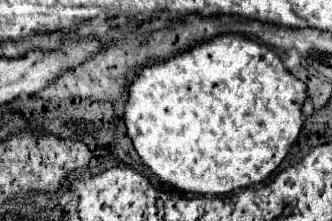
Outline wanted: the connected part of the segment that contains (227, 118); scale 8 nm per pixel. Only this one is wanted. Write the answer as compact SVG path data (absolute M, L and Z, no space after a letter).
M225 34L225 36L215 36L213 40L205 42L205 44L197 44L187 52L181 52L169 60L163 62L155 62L151 66L145 66L135 80L129 84L129 98L125 102L125 112L123 112L123 120L127 126L127 136L133 142L133 148L137 150L137 154L141 156L141 160L147 164L147 168L157 174L163 182L175 186L177 190L183 192L195 192L195 194L205 194L205 196L221 196L221 194L229 194L241 188L247 188L251 184L259 184L263 180L267 180L267 176L281 164L281 160L285 158L285 154L289 152L291 144L297 140L303 120L301 120L301 106L303 100L307 96L307 86L297 80L291 72L285 70L281 58L267 46L257 44L249 38L243 38L241 34Z

